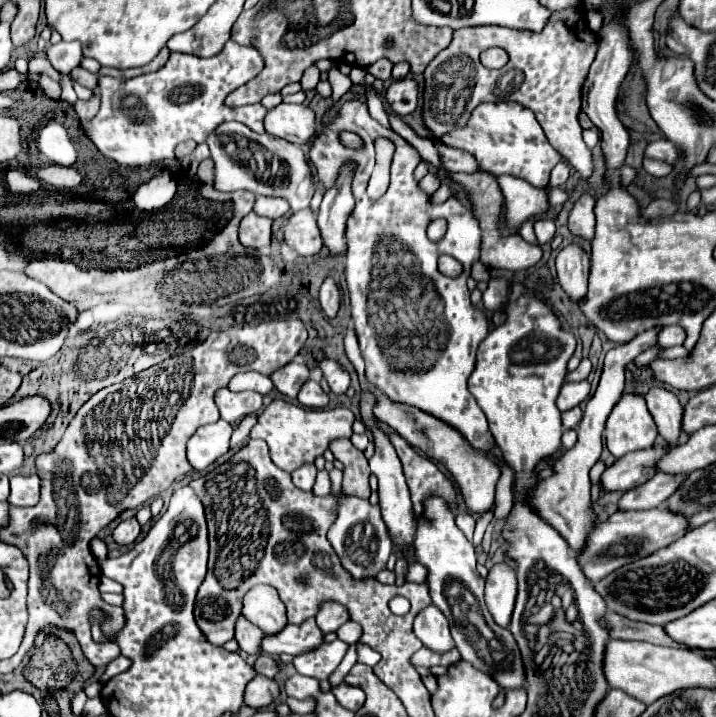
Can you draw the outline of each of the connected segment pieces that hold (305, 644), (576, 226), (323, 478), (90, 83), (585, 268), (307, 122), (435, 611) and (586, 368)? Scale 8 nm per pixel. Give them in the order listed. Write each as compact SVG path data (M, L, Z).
M313 617L301 625L287 625L281 633L277 633L277 637L263 639L263 651L269 655L287 653L291 657L297 657L321 645L323 645L323 633L315 625Z
M581 195L571 213L569 213L569 221L567 221L567 227L573 235L577 237L583 237L585 241L593 241L595 237L595 215L593 215L593 207L595 207L595 201L591 195Z
M321 469L317 473L317 481L313 485L313 493L315 495L329 495L331 491L331 481L329 481L329 471L327 469Z
M83 67L73 69L73 71L71 71L71 75L73 75L73 79L75 79L79 85L83 85L83 87L87 87L87 89L91 89L91 91L97 87L97 75L95 75L95 73L85 71Z
M567 245L557 255L559 287L565 291L573 305L579 305L587 295L589 285L589 255L581 245Z
M279 103L265 115L265 131L295 145L305 145L315 137L315 113L307 105Z
M437 605L425 607L417 617L415 617L415 633L421 639L421 643L437 653L449 651L455 643L449 635L449 621L441 613Z
M583 359L575 371L567 373L565 381L583 381L583 379L587 379L589 373L591 373L591 361L589 359Z

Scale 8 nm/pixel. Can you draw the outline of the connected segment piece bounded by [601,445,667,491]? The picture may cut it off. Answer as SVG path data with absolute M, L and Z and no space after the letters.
M653 445L645 451L633 451L617 459L609 469L605 469L601 483L607 491L629 491L643 485L657 473L657 461L667 453L667 447Z

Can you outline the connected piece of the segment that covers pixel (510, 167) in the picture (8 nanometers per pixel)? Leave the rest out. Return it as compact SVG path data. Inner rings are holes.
M513 101L483 103L473 111L465 127L455 129L441 139L455 149L469 151L487 173L515 175L519 179L527 179L537 188L548 186L551 169L561 161L561 155L549 145L549 141L545 141L545 133L535 115Z

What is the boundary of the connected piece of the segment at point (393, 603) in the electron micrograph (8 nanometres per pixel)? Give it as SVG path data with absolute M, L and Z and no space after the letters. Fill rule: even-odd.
M397 596L389 602L389 608L392 613L404 615L410 609L410 603L406 598Z

